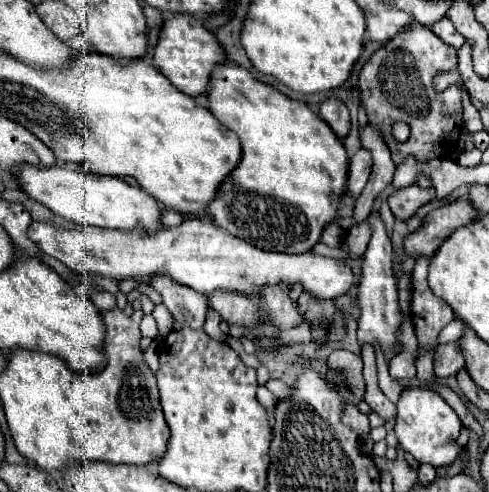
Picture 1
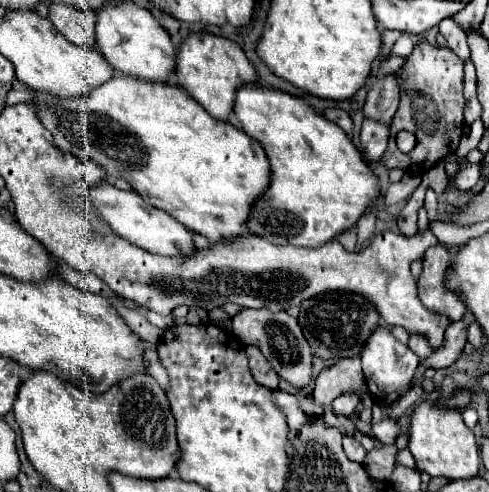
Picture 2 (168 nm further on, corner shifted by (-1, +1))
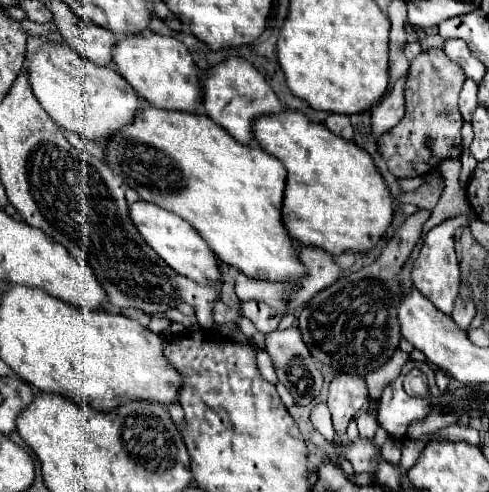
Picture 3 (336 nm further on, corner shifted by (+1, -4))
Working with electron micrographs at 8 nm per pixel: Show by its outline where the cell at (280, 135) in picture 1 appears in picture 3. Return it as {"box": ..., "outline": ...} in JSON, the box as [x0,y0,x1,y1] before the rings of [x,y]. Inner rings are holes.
{"box":[253,109,395,255],"outline":[[[293,109],[257,117],[253,121],[253,139],[269,155],[277,157],[287,169],[281,217],[293,241],[301,245],[321,247],[333,255],[339,255],[343,251],[367,253],[379,243],[379,239],[391,225],[395,205],[389,189],[385,187],[383,177],[375,169],[373,159],[369,157],[367,151],[359,149],[351,141],[343,141],[341,137],[335,137],[323,123],[313,123],[303,113]]]}

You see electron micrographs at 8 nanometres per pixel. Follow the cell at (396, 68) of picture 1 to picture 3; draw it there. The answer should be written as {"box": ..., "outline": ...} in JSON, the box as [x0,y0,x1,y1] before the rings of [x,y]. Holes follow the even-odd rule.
{"box":[379,49,467,177],"outline":[[[427,49],[411,61],[411,71],[409,71],[407,85],[405,85],[405,117],[401,119],[399,125],[395,125],[389,133],[385,133],[379,143],[379,153],[395,177],[421,177],[425,173],[431,173],[441,159],[459,159],[461,157],[463,119],[461,119],[459,107],[457,107],[457,99],[459,99],[459,91],[461,91],[461,85],[465,79],[467,77],[465,77],[463,69],[457,63],[449,61],[445,57],[443,49]]]}

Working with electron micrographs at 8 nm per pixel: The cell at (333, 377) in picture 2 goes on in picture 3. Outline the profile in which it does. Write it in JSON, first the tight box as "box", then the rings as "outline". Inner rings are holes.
{"box":[311,403,335,441],"outline":[[[319,403],[311,409],[311,423],[313,427],[325,437],[325,439],[331,439],[335,441],[335,429],[333,429],[333,423],[329,421],[329,409],[325,403]]]}

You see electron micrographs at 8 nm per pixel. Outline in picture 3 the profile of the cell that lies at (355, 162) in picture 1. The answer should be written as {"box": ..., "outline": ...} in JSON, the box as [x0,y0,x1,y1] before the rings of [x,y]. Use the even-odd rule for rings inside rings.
{"box":[371,79,405,141],"outline":[[[405,79],[399,81],[385,97],[381,103],[377,103],[371,109],[371,135],[375,137],[375,141],[379,141],[379,137],[387,131],[391,131],[403,117],[405,111],[405,103],[403,103],[403,87],[405,87]]]}

